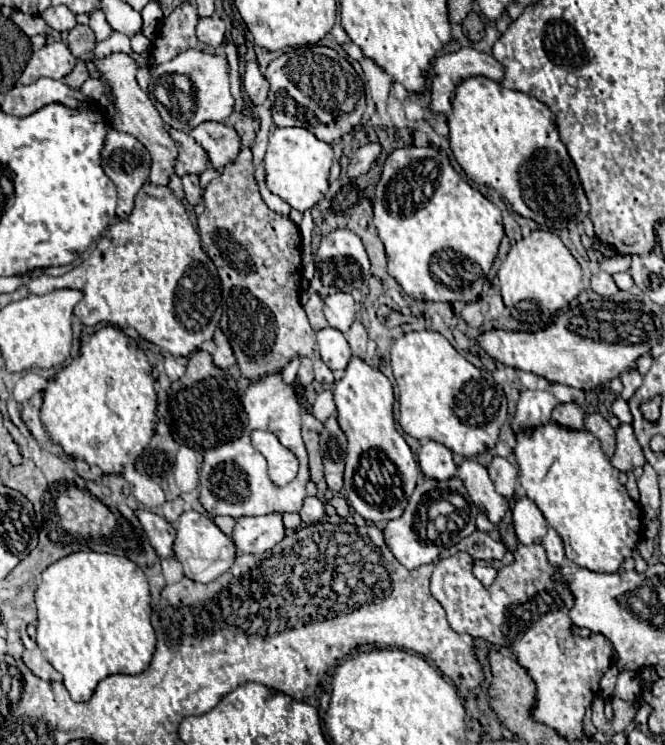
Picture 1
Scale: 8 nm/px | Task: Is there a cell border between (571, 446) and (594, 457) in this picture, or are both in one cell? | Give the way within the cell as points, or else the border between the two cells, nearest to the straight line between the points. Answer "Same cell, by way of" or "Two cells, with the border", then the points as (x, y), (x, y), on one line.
Same cell, by way of (582, 458)

